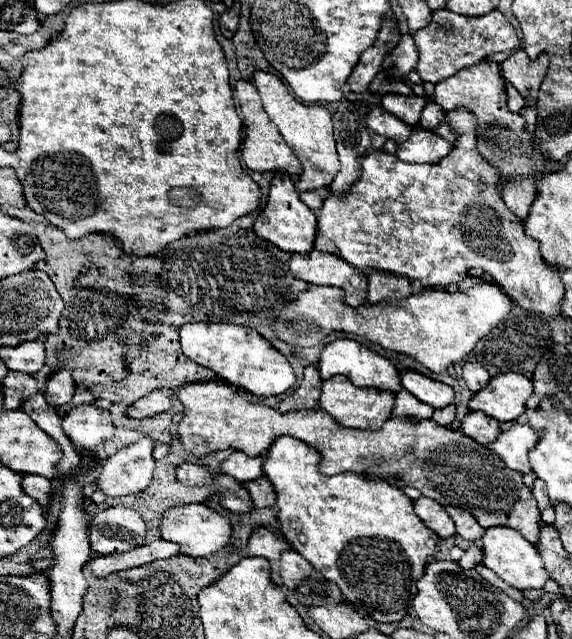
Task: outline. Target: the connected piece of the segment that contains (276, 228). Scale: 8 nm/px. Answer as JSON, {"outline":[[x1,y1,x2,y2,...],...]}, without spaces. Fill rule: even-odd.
{"outline":[[278,173,272,179,268,203,260,211,260,215,258,215,256,223,254,223,254,231,262,239,268,239,270,243,274,243,276,247,282,247,282,251,288,251,288,253,308,255,314,249,314,239,316,239,316,231,318,231,316,215,300,201,298,191,296,191,296,187,294,187,294,183,292,183,292,179,288,175]]}

